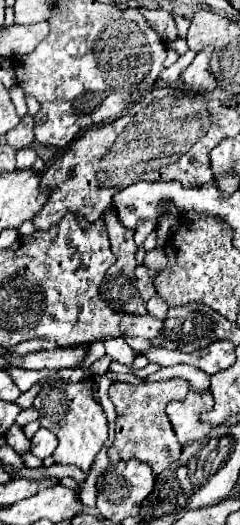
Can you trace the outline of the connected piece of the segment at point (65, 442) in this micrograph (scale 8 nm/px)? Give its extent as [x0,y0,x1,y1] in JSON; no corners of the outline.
[35,379,107,471]

